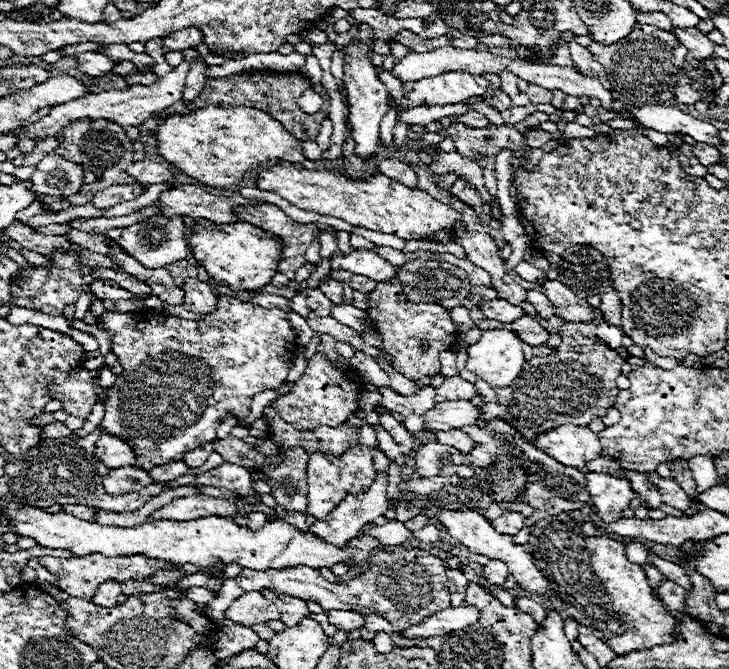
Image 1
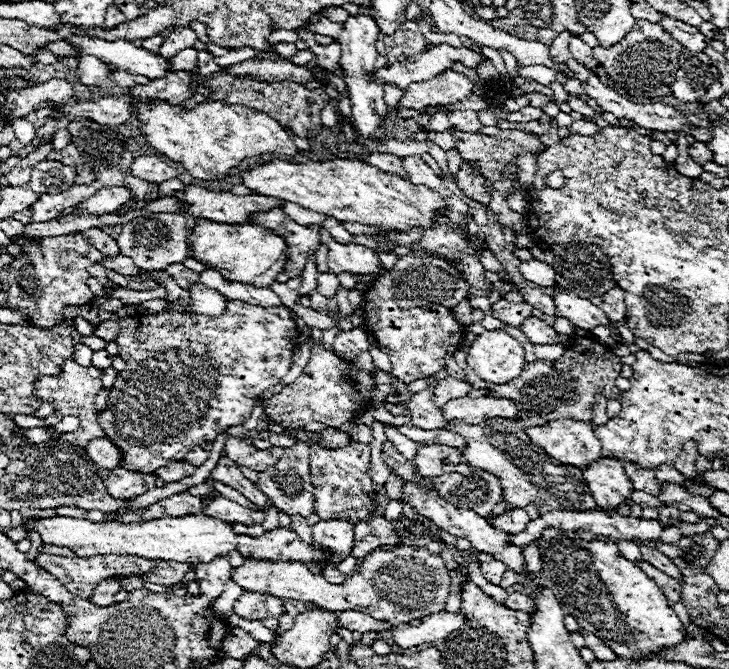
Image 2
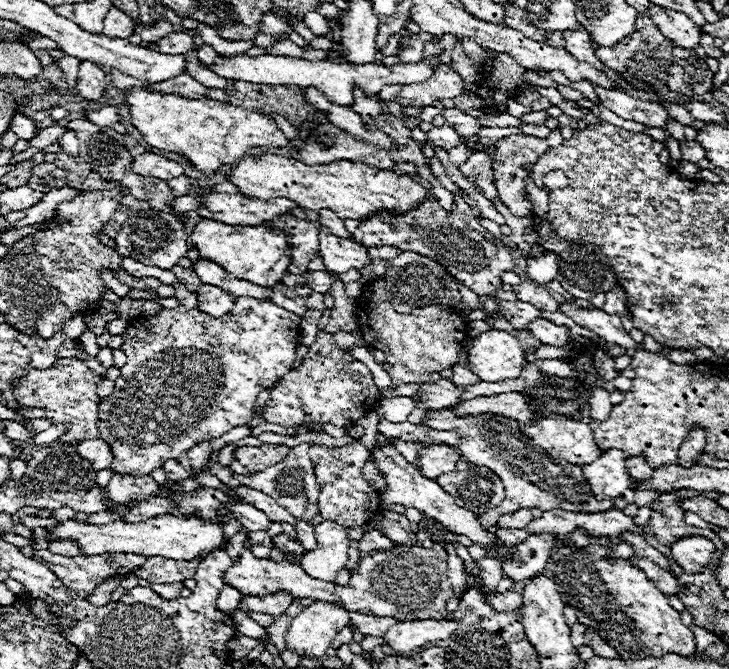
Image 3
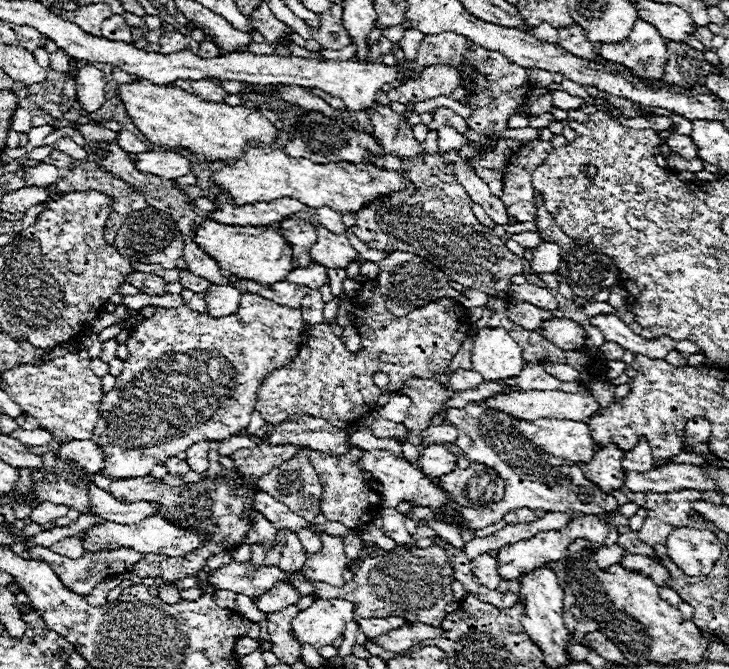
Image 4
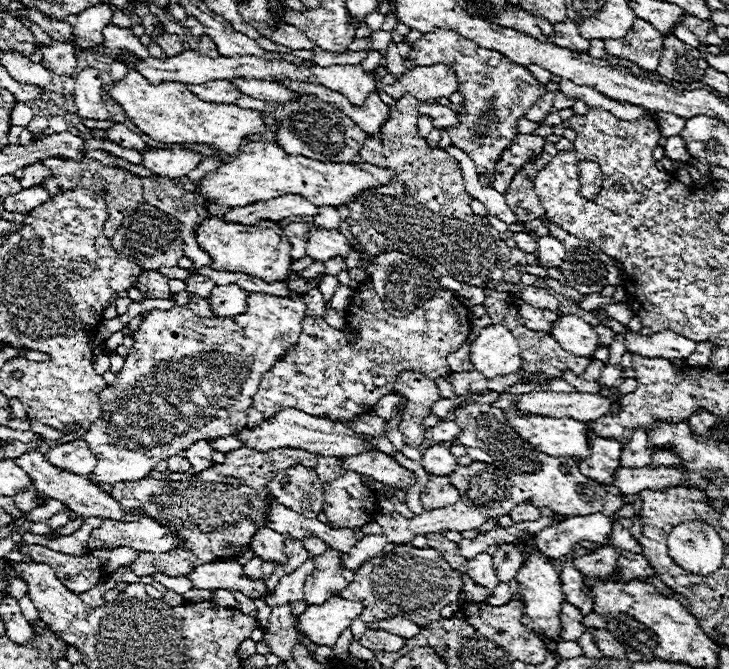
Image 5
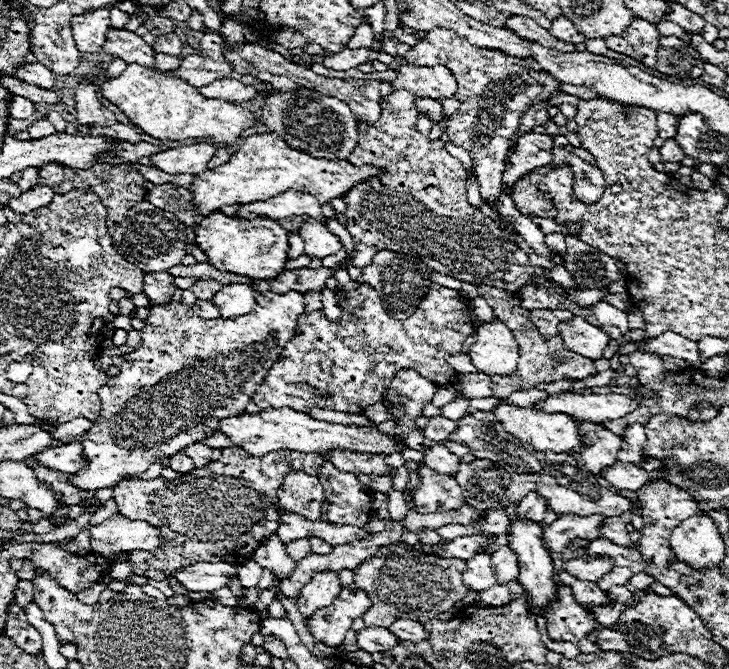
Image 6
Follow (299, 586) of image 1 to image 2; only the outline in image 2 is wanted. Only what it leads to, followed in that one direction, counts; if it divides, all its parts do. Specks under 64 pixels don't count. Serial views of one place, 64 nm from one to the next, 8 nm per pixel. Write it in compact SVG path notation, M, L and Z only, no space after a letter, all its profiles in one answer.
M394 546L392 550L374 550L362 558L358 572L344 584L330 584L324 576L312 574L302 562L256 562L246 560L232 572L232 580L246 592L262 592L278 598L298 598L314 602L324 610L364 610L372 618L404 624L446 608L450 594L450 576L444 560L438 554L418 546Z

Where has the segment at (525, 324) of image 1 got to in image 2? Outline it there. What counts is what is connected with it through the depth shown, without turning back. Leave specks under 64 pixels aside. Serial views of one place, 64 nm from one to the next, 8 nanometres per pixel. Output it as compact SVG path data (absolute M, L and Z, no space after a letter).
M526 318L520 326L520 330L524 332L524 336L532 342L532 344L558 344L558 332L550 326L546 326L542 320L538 318Z

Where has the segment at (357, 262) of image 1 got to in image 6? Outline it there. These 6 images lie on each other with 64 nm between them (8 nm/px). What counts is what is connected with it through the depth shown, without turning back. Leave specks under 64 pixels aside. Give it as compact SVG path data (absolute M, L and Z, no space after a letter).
M306 218L306 222L300 224L300 236L306 242L306 254L310 258L326 258L330 254L336 254L344 248L338 236L328 232L328 228L314 218Z

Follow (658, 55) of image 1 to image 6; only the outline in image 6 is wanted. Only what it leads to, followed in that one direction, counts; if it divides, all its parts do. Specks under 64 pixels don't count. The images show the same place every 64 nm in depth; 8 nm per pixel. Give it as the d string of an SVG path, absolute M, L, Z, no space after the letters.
M634 18L622 36L604 38L606 46L618 54L626 54L648 68L656 66L656 54L660 48L660 34L654 24L644 18Z

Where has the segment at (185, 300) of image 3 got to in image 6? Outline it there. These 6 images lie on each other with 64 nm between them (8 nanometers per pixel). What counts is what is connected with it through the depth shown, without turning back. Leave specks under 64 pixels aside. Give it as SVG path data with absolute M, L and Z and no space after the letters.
M196 300L196 304L192 306L192 310L196 314L200 314L200 318L220 318L218 308L210 300Z

